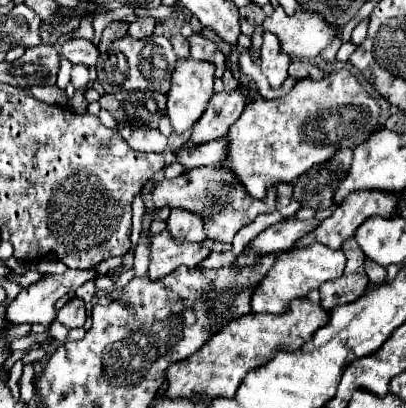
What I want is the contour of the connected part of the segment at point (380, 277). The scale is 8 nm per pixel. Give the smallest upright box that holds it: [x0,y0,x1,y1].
[365,259,387,283]

